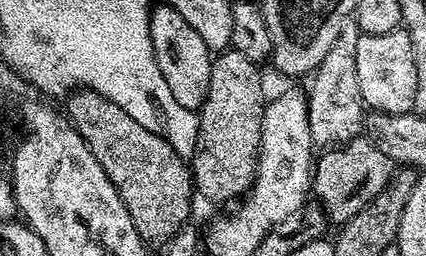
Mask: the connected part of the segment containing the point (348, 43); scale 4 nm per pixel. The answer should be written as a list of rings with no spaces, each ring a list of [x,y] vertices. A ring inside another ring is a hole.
[[[353,18],[345,20],[340,26],[340,34],[336,34],[336,42],[332,42],[332,50],[324,54],[324,62],[320,62],[320,66],[313,72],[309,81],[310,92],[308,91],[306,96],[308,130],[311,145],[318,147],[319,144],[319,149],[329,150],[339,144],[347,144],[350,140],[357,140],[363,135],[368,109],[362,103],[360,82],[356,82],[356,42],[359,35],[357,20]]]

